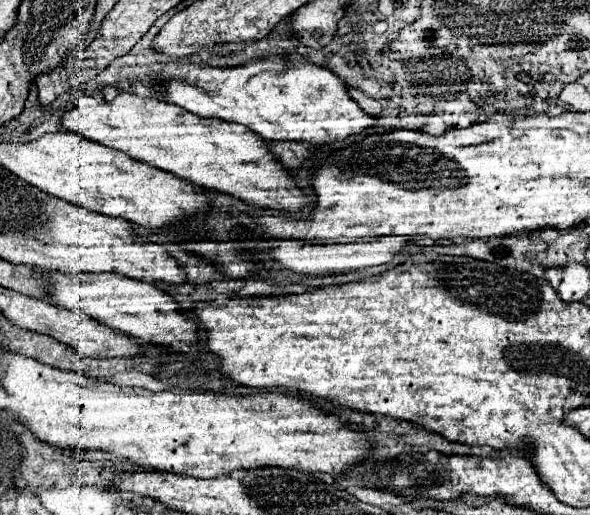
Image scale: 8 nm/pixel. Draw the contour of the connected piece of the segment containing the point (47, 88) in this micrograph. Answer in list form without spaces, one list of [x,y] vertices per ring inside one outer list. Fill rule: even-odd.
[[[37,76],[35,86],[37,86],[37,92],[39,92],[41,104],[51,104],[61,92],[65,92],[69,88],[67,84],[51,84],[51,76]]]

